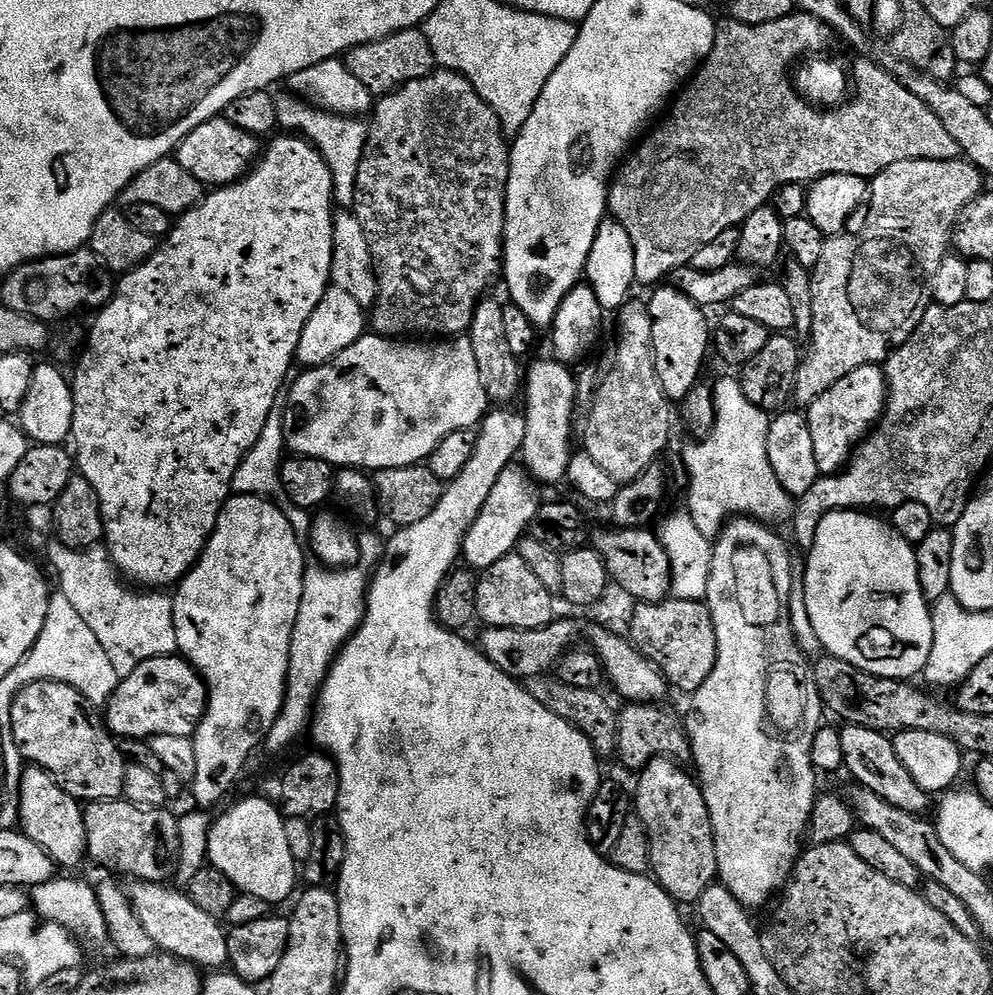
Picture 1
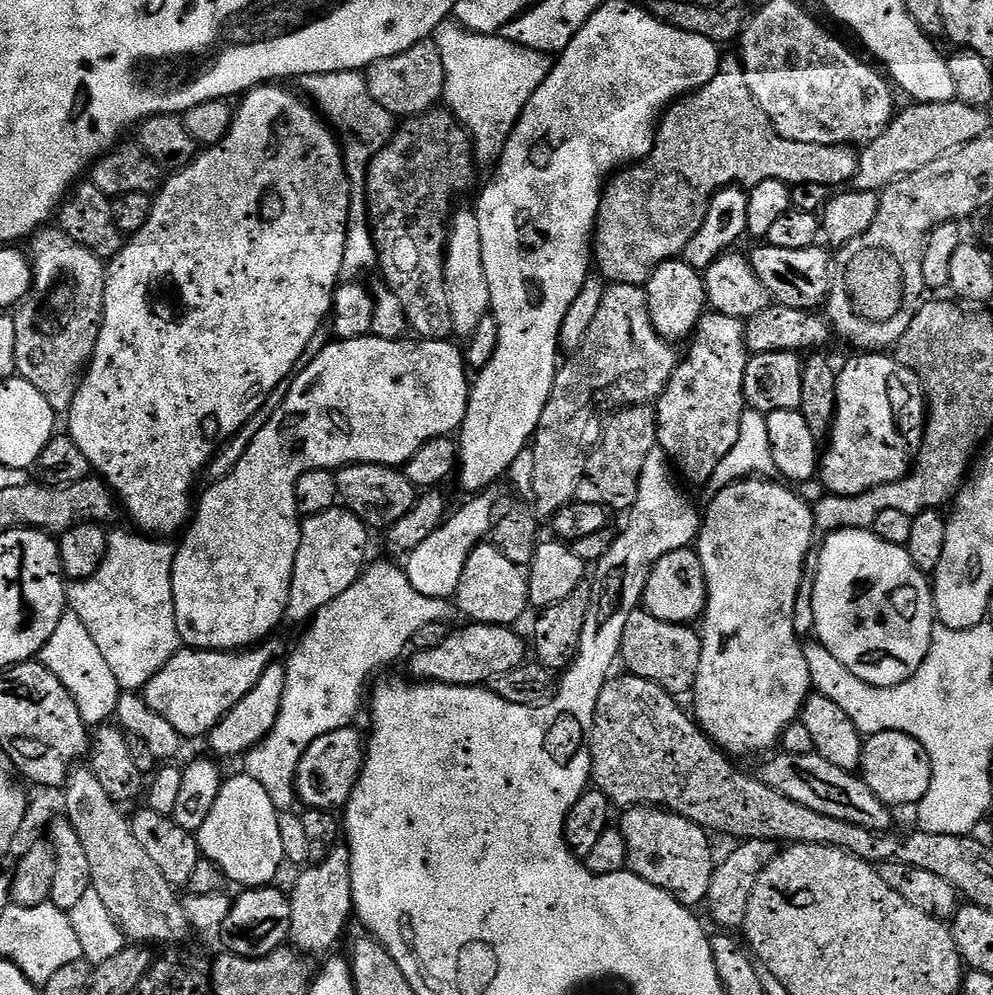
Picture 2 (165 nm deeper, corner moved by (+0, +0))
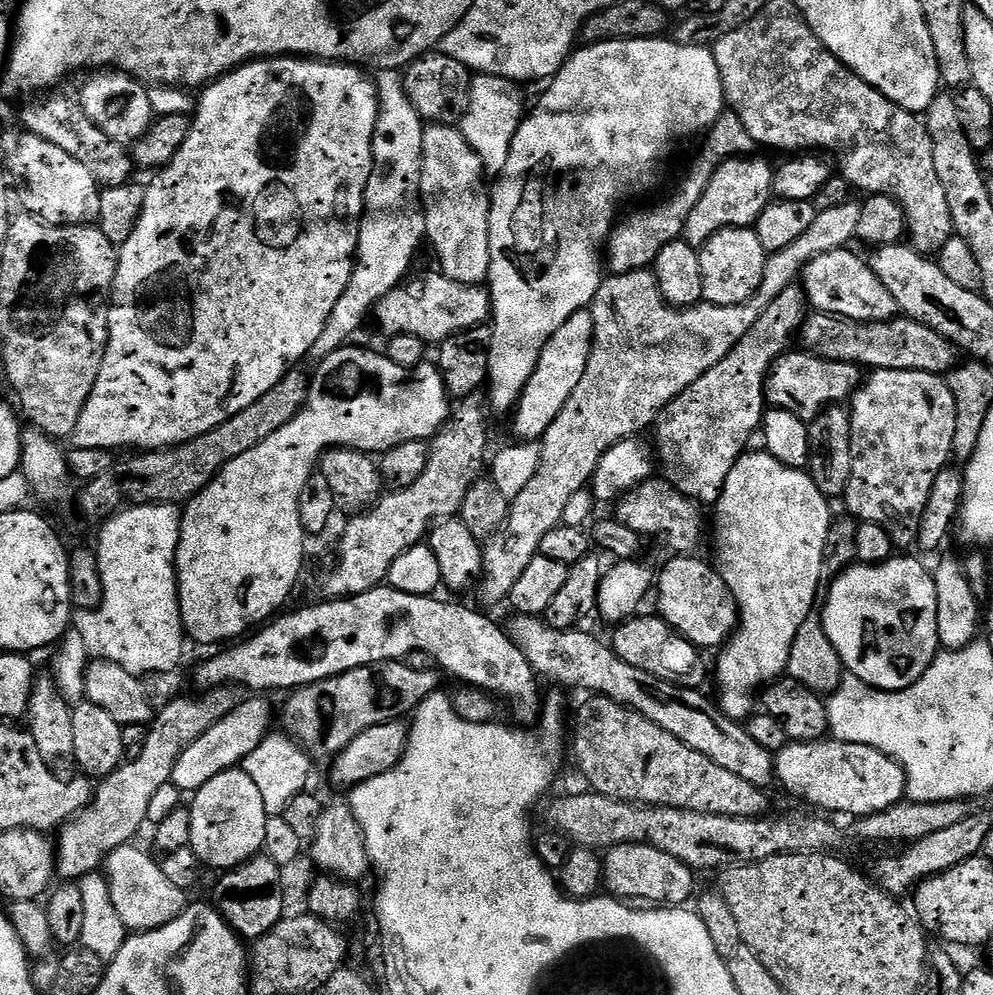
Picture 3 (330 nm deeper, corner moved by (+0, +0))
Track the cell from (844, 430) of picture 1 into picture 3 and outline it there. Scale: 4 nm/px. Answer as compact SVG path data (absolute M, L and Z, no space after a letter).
M875 369L872 376L863 381L860 387L850 397L850 411L852 413L852 469L850 470L850 482L846 486L842 497L842 503L848 507L847 515L860 522L874 522L880 524L892 535L893 545L900 550L908 550L908 547L917 543L916 532L920 528L920 519L926 510L926 502L930 502L930 490L934 486L934 478L944 468L949 467L953 459L952 447L954 446L954 426L956 425L956 403L954 394L950 390L947 379L944 376L935 376L929 372L918 370L882 370Z

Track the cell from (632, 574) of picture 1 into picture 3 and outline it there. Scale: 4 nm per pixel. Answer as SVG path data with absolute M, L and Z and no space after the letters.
M676 554L664 564L654 580L654 597L660 619L687 638L697 649L719 649L731 640L740 619L740 607L736 604L730 586L711 563L699 560L696 554Z

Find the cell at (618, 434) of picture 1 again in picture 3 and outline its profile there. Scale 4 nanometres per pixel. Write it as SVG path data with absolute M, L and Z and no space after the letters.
M663 478L646 479L615 501L614 516L626 526L630 526L630 530L634 530L642 538L661 536L673 548L673 553L692 554L697 551L696 547L704 536L704 516L700 513L703 511L695 500L673 492L672 485Z

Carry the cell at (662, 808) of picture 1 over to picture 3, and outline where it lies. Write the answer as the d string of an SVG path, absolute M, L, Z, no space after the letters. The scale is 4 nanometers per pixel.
M619 844L607 849L604 862L603 887L611 895L628 902L651 902L656 906L684 906L693 899L696 888L693 869L674 854L663 852L649 844Z

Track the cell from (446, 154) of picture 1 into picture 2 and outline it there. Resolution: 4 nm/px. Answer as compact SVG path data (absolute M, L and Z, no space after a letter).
M424 112L420 116L407 117L401 124L404 125L393 131L386 147L368 165L368 222L372 225L378 268L384 271L382 279L402 301L409 329L425 340L447 340L453 330L448 295L444 289L444 250L453 211L452 199L471 186L478 165L471 136L451 112Z

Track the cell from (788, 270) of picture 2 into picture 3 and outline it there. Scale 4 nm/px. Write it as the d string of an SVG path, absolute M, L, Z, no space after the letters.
M848 248L818 254L818 258L814 258L804 267L802 287L807 303L815 311L829 312L832 316L840 316L844 320L857 320L859 324L865 324L894 320L901 315L894 294L890 294L890 290L882 286L867 259L863 255L855 256Z

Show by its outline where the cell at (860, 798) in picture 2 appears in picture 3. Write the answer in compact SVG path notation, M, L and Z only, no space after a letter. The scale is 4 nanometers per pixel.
M516 614L511 618L513 620L506 624L506 631L518 646L518 650L522 650L522 654L526 654L526 662L530 662L530 666L535 670L537 677L544 679L545 676L546 679L553 680L556 683L553 685L563 686L565 689L585 688L585 693L599 694L617 700L618 703L633 708L646 718L650 718L652 722L662 726L664 730L674 734L682 742L686 742L686 746L698 750L700 754L706 754L706 758L718 762L718 766L730 770L730 774L738 774L738 778L746 778L746 782L763 789L769 787L768 783L773 783L773 753L766 751L758 742L754 742L754 738L750 738L747 727L739 720L730 719L720 709L719 703L713 697L711 700L710 697L703 696L698 689L688 688L692 686L663 680L654 674L646 674L646 670L638 670L638 666L630 666L630 662L622 662L622 658L618 658L618 654L612 647L607 643L599 644L588 632L567 628L552 628L538 616Z

